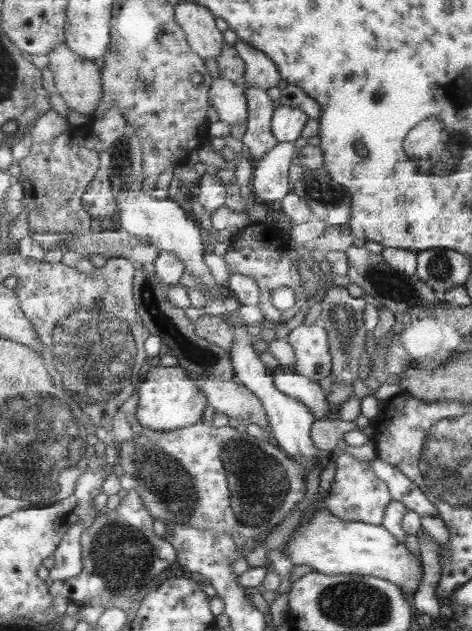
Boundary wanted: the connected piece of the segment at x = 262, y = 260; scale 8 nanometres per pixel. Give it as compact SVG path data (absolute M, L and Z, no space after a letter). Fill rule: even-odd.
M256 223L249 224L238 230L228 244L227 252L223 255L232 275L242 274L254 278L256 283L258 283L260 291L263 292L258 306L263 314L263 318L281 324L285 323L286 320L290 320L290 318L294 318L298 314L298 310L308 302L309 297L306 294L304 284L302 284L302 276L298 272L298 266L290 258L290 246L291 243L285 240L280 229L276 229L267 223ZM281 287L288 287L295 294L295 303L285 310L280 310L280 308L276 308L272 304L274 290Z

